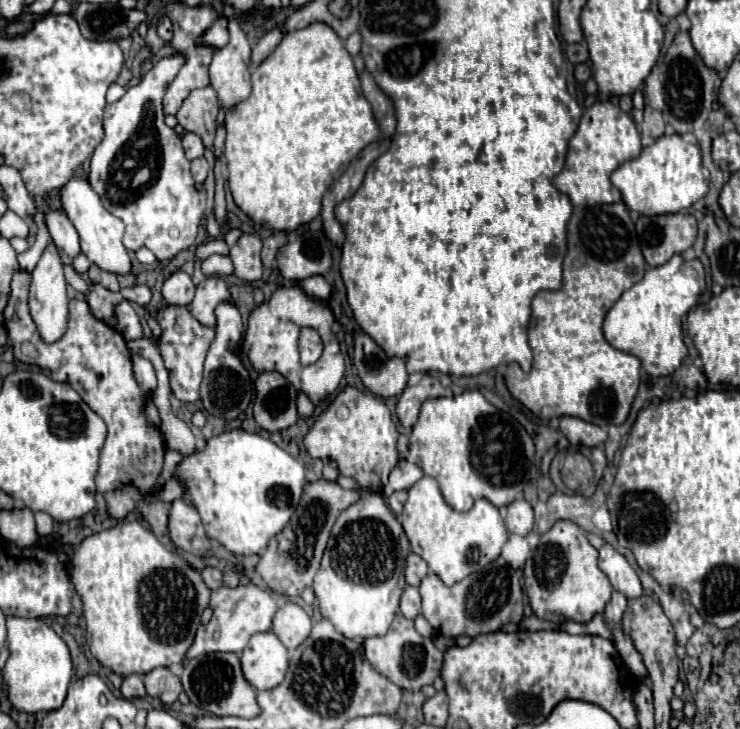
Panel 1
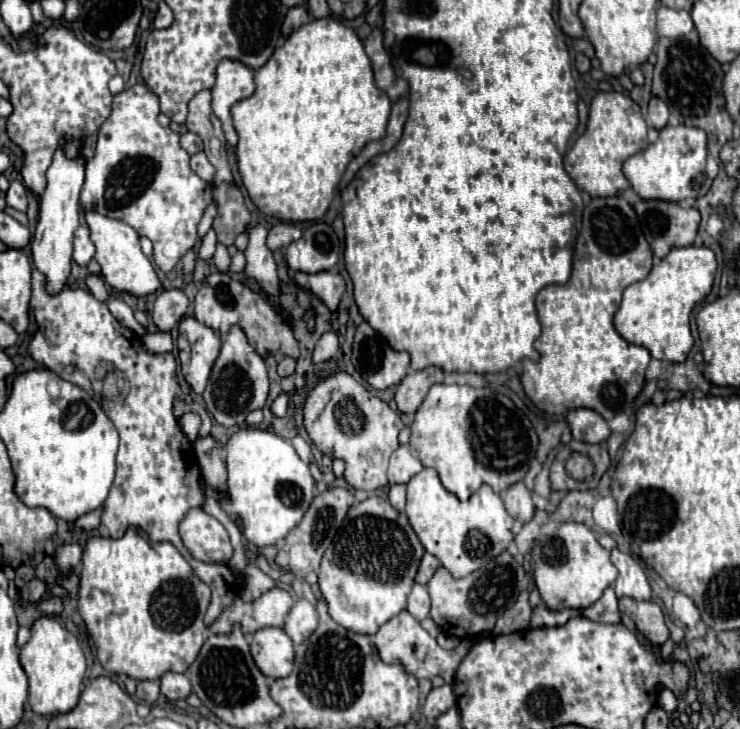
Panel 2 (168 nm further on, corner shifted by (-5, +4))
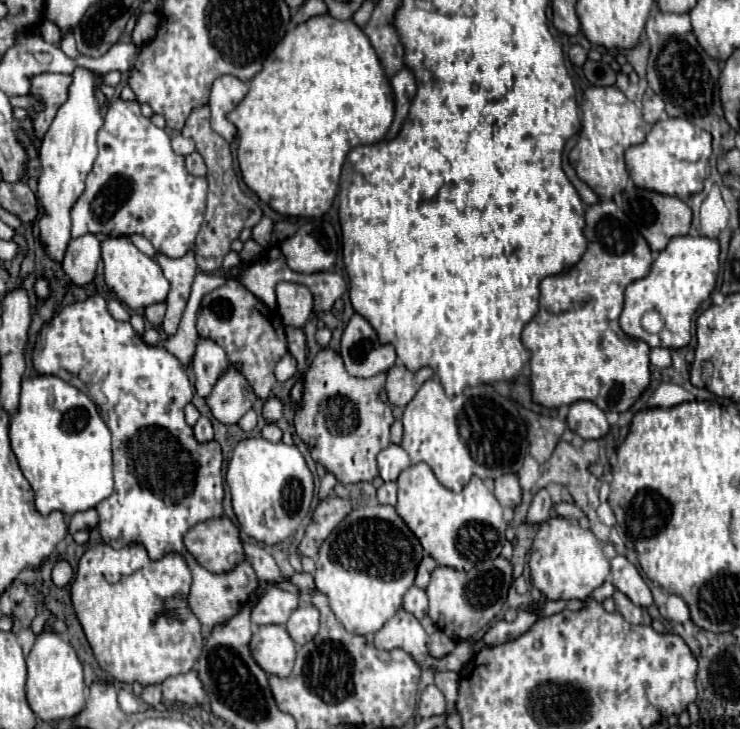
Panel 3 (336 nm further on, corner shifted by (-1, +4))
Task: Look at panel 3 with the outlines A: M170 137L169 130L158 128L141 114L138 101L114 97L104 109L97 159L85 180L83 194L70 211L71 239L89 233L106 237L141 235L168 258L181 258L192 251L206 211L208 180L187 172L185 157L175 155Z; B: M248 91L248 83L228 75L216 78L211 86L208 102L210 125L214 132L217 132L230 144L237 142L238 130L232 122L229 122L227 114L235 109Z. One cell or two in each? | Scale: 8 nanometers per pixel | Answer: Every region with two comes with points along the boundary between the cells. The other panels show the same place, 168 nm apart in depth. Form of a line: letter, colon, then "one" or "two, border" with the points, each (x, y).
A: one
B: one

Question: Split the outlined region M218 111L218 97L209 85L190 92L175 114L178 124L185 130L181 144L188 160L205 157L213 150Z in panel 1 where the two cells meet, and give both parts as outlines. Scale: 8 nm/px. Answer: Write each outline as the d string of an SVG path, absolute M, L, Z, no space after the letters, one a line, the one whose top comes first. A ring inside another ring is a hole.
M209 85L190 92L175 116L185 132L192 132L201 138L206 152L210 153L217 130L218 111L218 97L214 88Z
M185 132L181 137L181 144L184 147L186 158L190 161L207 156L205 146L197 134Z

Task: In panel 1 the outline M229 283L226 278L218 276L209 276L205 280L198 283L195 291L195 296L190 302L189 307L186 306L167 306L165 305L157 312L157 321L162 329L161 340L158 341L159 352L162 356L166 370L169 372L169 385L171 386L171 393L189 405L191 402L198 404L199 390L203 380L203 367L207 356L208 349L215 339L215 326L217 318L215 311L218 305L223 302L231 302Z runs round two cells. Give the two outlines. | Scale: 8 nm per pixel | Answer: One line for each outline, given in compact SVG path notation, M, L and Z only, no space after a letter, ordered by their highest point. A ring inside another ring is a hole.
M215 275L198 283L189 309L193 318L196 318L203 326L215 328L216 308L223 302L231 302L229 283L226 278Z
M165 305L157 312L156 317L162 329L161 340L158 341L159 352L166 370L169 372L171 393L189 405L198 404L199 390L203 380L203 367L208 349L215 339L215 328L203 326L193 318L189 307Z

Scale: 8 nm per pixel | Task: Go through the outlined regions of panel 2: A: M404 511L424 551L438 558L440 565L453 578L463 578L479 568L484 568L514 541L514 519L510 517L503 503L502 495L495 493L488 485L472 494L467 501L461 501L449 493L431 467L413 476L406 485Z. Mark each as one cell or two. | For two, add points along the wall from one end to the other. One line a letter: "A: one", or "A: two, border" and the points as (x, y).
A: one

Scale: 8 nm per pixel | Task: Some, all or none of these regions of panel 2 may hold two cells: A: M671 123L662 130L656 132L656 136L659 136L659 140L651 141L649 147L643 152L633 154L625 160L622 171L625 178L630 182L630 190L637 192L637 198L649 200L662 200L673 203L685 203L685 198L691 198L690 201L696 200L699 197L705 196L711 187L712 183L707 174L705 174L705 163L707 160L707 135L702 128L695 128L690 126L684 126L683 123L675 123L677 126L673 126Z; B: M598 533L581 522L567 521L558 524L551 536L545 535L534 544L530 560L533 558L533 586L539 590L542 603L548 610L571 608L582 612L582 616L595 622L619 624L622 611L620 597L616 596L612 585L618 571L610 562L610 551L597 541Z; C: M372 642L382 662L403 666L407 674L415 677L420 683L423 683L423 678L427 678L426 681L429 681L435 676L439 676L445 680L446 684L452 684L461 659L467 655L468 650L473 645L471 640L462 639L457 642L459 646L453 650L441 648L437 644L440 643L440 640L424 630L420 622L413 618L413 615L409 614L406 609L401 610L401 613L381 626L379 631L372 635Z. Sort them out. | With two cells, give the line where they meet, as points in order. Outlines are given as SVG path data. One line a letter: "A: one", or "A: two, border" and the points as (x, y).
A: one
B: two, border (611, 587), (608, 586), (592, 604), (579, 610)
C: one

